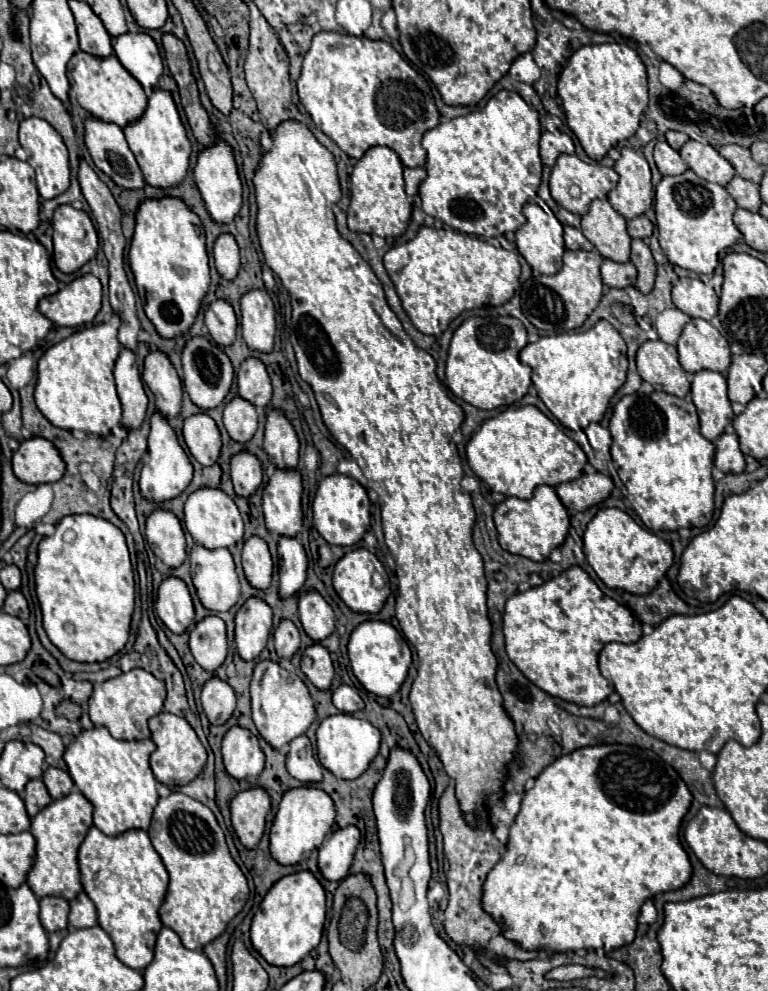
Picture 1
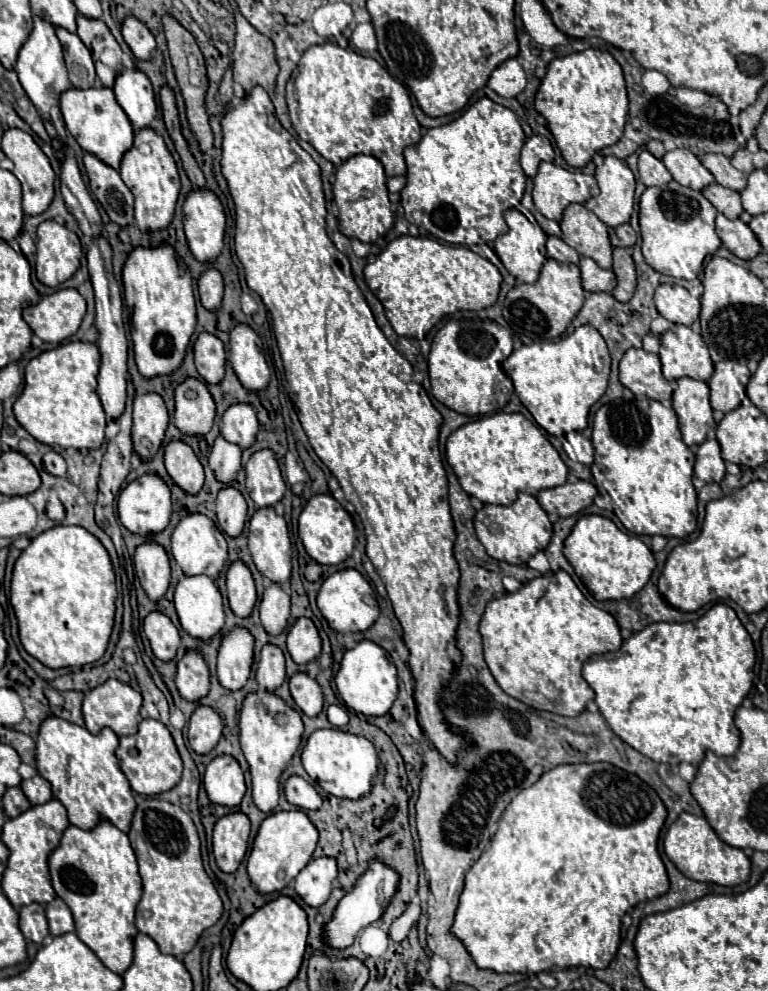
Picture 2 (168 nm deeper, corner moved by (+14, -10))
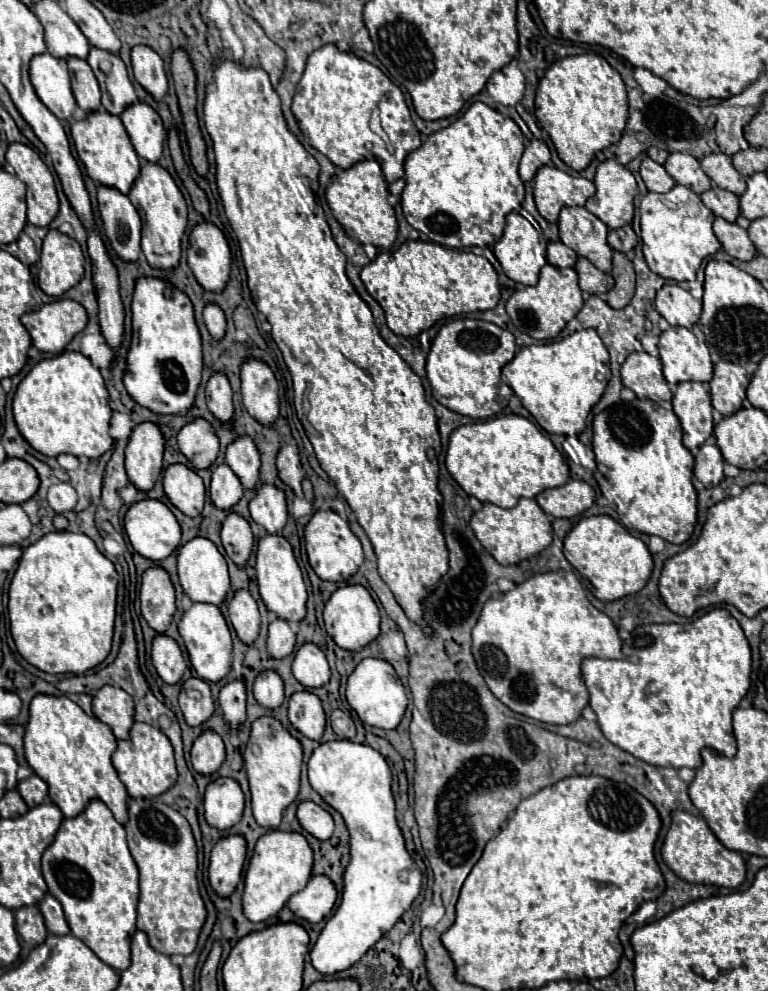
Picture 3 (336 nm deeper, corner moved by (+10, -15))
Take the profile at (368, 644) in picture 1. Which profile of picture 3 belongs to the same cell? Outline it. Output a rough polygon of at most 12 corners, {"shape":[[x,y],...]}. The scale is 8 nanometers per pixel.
{"shape":[[362,659],[346,699],[364,723],[394,729],[408,703],[388,661]]}

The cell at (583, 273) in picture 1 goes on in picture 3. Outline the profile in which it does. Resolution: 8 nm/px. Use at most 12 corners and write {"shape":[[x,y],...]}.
{"shape":[[544,265],[536,285],[512,293],[518,331],[554,339],[584,297],[574,269]]}

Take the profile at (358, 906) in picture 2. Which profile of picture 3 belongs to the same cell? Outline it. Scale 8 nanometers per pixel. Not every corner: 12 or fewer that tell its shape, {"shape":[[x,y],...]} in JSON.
{"shape":[[320,743],[308,779],[350,831],[340,907],[310,951],[354,965],[420,895],[390,767]]}

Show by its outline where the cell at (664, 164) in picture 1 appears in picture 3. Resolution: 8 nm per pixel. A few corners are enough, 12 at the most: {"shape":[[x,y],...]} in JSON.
{"shape":[[642,159],[642,175],[648,191],[666,193],[676,181],[660,163]]}

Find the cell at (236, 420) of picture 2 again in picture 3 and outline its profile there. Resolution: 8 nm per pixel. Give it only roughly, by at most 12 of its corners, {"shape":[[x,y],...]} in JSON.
{"shape":[[250,435],[226,447],[226,463],[244,487],[256,487],[260,453]]}

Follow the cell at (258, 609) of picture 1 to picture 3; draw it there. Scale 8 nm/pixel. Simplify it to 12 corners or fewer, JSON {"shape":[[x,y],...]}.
{"shape":[[244,679],[220,689],[224,719],[238,729],[246,719]]}

